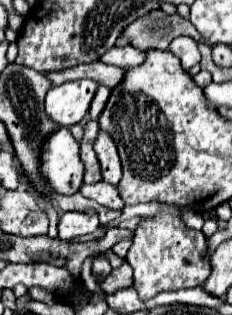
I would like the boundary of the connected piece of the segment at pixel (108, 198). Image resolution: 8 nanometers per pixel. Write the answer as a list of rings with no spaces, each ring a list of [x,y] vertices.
[[[99,181],[99,183],[93,183],[93,185],[87,185],[83,183],[83,187],[79,189],[87,199],[93,199],[97,203],[101,203],[103,207],[109,207],[109,209],[123,209],[123,199],[119,197],[117,193],[117,187],[105,183],[105,181]]]

